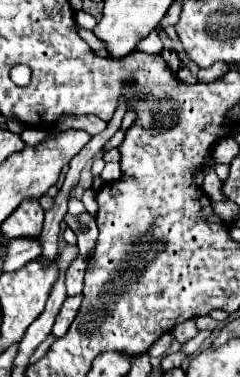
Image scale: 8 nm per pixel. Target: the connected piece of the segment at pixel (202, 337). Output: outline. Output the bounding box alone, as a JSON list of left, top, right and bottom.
[181,330,211,357]

